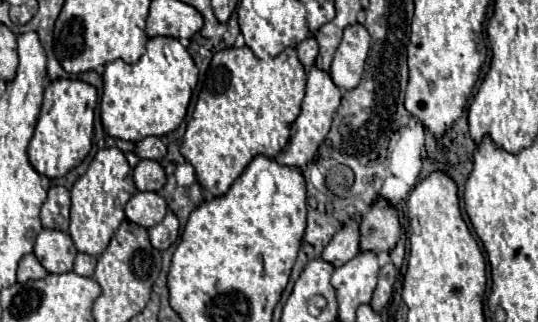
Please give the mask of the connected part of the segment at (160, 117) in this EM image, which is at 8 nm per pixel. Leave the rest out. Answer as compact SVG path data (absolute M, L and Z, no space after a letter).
M153 37L137 63L129 65L121 59L107 63L103 83L99 109L105 131L123 141L141 141L149 135L163 137L181 125L197 85L197 67L175 37Z

